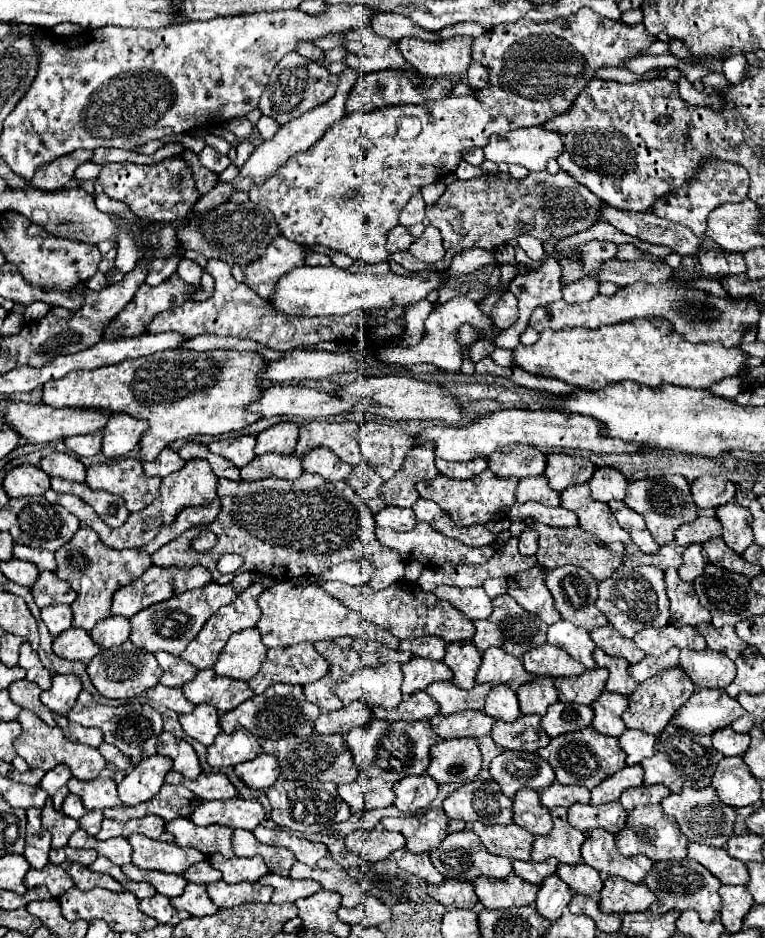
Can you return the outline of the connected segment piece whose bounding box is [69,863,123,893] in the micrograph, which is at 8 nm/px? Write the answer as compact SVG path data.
M71 863L69 875L73 877L73 883L75 883L79 889L103 887L103 889L109 889L109 891L119 891L119 893L123 891L121 883L115 881L113 877L103 875L103 873L97 873L97 871L91 871L89 867L83 867L83 865L79 865L79 863Z

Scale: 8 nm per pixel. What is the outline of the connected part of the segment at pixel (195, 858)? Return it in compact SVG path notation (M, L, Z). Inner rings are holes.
M131 835L133 845L133 865L141 869L155 869L163 873L185 873L191 865L205 861L207 857L197 849L181 849L173 843L159 843L145 835Z

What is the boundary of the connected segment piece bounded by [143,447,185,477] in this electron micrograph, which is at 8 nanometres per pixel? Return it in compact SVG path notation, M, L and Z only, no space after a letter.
M165 447L165 449L157 455L155 461L143 463L143 469L145 469L147 475L165 477L165 475L169 475L169 473L173 473L173 471L179 471L183 465L185 465L185 461L179 457L179 453L173 451L173 449L169 449L169 447Z

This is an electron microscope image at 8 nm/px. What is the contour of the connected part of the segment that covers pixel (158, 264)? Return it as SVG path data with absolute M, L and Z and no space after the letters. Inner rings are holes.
M169 257L169 259L161 259L161 261L155 259L155 261L151 263L151 271L149 271L145 283L149 283L149 285L159 285L159 283L163 283L165 279L169 279L169 277L175 273L177 263L179 263L179 257Z

